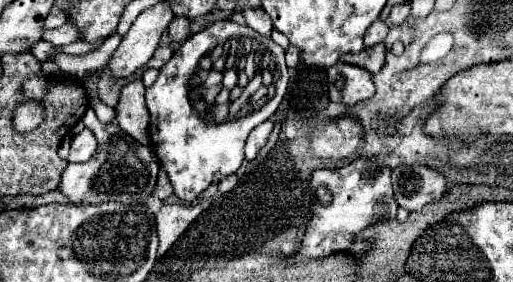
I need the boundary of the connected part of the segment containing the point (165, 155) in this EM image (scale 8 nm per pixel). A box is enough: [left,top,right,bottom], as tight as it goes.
[146,19,288,203]

